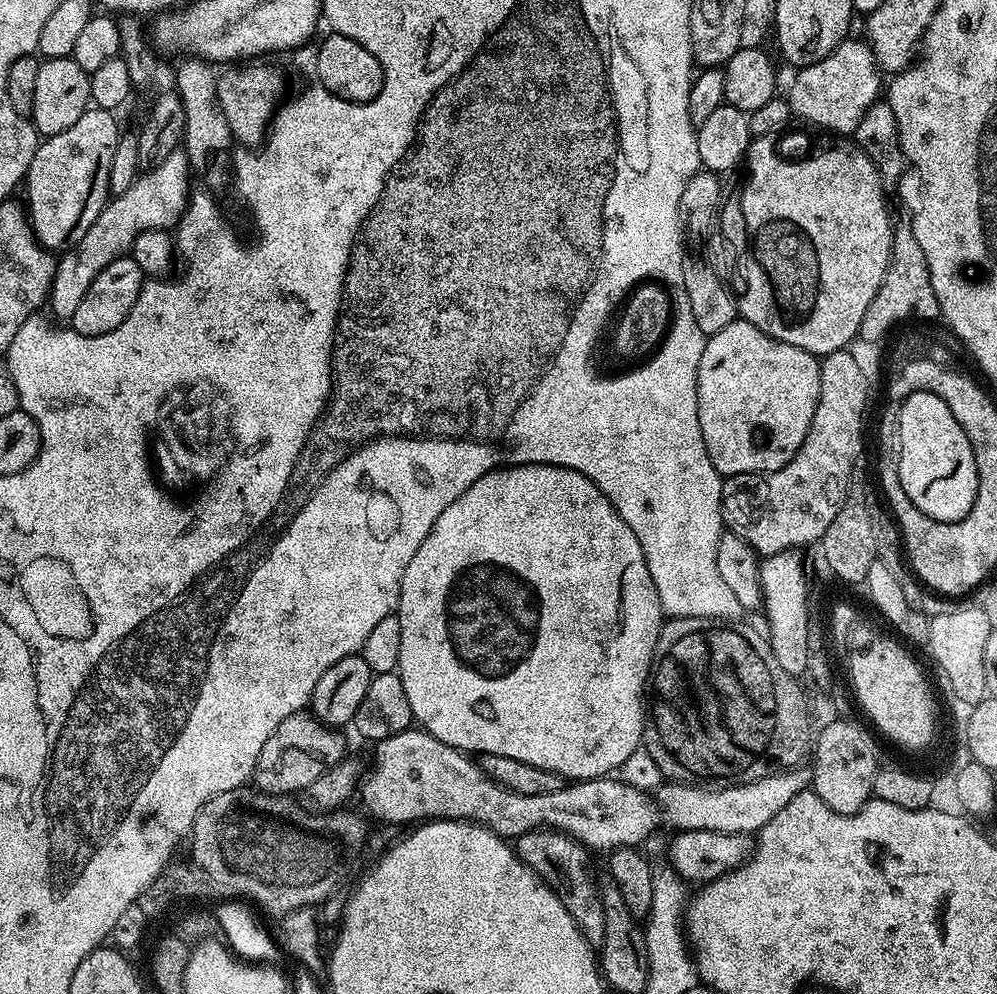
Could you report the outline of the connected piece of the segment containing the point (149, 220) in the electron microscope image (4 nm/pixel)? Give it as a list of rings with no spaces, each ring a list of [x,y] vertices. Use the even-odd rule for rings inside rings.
[[[174,150],[157,168],[149,168],[126,190],[126,194],[112,196],[108,203],[94,218],[90,230],[82,234],[75,248],[67,249],[56,261],[56,273],[52,279],[52,291],[48,294],[47,303],[52,304],[52,312],[64,322],[71,321],[82,294],[90,290],[90,282],[110,266],[119,256],[127,256],[132,251],[134,238],[142,230],[175,229],[179,224],[185,208],[188,207],[188,176],[190,165],[188,156],[183,150]]]

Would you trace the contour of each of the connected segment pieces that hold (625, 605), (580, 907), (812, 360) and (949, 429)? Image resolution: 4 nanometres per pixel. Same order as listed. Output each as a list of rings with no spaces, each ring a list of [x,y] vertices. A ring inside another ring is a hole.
[[[514,464],[506,468],[496,468],[492,472],[487,472],[482,478],[478,478],[478,482],[474,482],[474,486],[470,486],[470,490],[466,490],[466,494],[462,494],[462,498],[454,498],[454,502],[450,502],[450,506],[446,506],[446,510],[442,510],[442,514],[438,514],[438,522],[434,522],[430,534],[426,534],[426,542],[422,542],[422,546],[418,546],[418,554],[414,554],[414,558],[410,558],[410,566],[406,566],[406,570],[402,574],[398,615],[402,622],[402,654],[400,655],[398,674],[402,678],[402,686],[406,686],[406,698],[410,698],[413,721],[423,731],[446,742],[451,748],[458,748],[469,754],[518,758],[518,762],[530,762],[530,766],[542,766],[542,770],[554,770],[569,781],[579,782],[581,780],[598,780],[615,773],[622,766],[622,762],[626,762],[626,758],[630,758],[630,754],[634,754],[634,750],[641,747],[646,723],[646,685],[650,680],[652,655],[654,646],[658,642],[662,623],[658,590],[650,578],[650,570],[646,566],[642,546],[638,546],[638,538],[634,538],[634,530],[630,530],[630,526],[626,526],[626,522],[622,522],[618,510],[614,510],[614,506],[606,498],[606,494],[602,494],[602,490],[598,490],[598,486],[594,486],[594,482],[590,482],[590,478],[578,474],[573,468],[563,468],[553,464]]]
[[[535,828],[526,834],[515,837],[516,853],[525,864],[529,864],[558,894],[562,906],[574,918],[574,922],[582,930],[582,934],[592,943],[599,946],[606,934],[606,914],[602,914],[602,902],[597,881],[592,880],[590,873],[584,869],[584,863],[590,857],[589,849],[579,844],[573,836],[566,832],[558,832],[555,828]]]
[[[737,318],[704,341],[702,362],[698,362],[698,426],[702,426],[710,462],[721,477],[785,468],[798,454],[810,422],[814,422],[819,397],[820,360],[790,342],[775,340],[748,320]],[[760,431],[764,431],[764,440],[759,440]]]
[[[915,392],[899,401],[899,406],[902,452],[898,474],[902,490],[922,514],[943,524],[956,524],[970,514],[978,494],[978,470],[968,435],[938,394]]]

